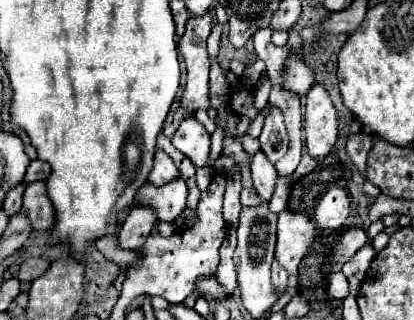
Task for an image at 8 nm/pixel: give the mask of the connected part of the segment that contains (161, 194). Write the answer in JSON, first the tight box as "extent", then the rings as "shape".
{"extent":[135,176,187,222],"shape":[[[177,176],[163,186],[153,186],[145,182],[135,194],[135,206],[153,208],[161,222],[173,222],[185,210],[185,200],[187,186],[183,176]]]}

